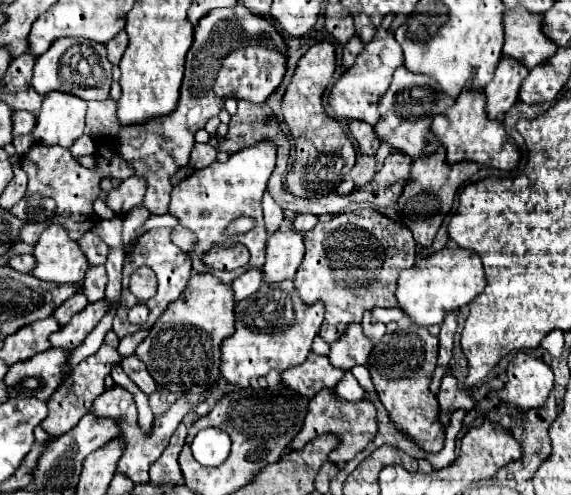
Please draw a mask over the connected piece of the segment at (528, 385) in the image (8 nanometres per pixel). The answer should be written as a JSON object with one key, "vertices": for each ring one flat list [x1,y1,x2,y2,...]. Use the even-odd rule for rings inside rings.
{"vertices":[[517,354,507,366,507,382,497,398,507,404,515,404,521,412,539,408,549,398,553,388,553,372,541,360,529,354]]}

